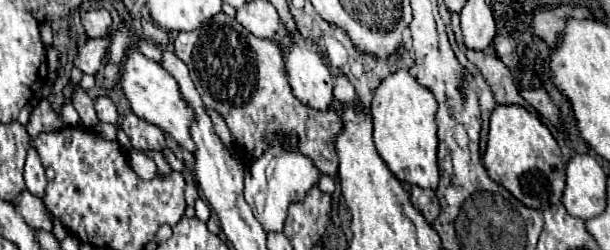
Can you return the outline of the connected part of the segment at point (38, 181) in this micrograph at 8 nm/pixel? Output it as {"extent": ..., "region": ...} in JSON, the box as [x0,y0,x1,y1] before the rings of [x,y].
{"extent":[24,146,46,196],"region":[[[30,146],[28,148],[28,156],[26,156],[26,164],[24,164],[24,180],[26,180],[26,188],[36,194],[36,196],[44,196],[44,186],[46,186],[46,176],[44,176],[44,168],[40,162],[38,152]]]}

